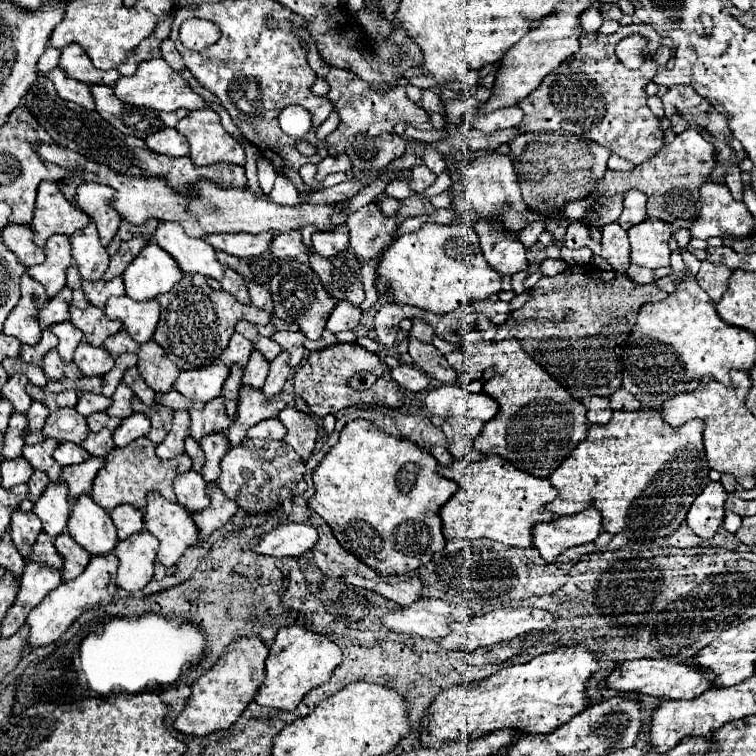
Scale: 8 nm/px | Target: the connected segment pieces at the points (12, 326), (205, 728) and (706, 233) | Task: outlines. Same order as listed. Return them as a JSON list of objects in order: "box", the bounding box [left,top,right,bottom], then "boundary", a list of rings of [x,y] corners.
[{"box":[3,273,49,345],"boundary":[[[27,273],[21,277],[21,299],[17,307],[9,313],[3,333],[17,337],[21,343],[35,345],[41,339],[41,325],[37,323],[37,315],[43,307],[43,303],[49,303],[49,297],[45,295],[45,287],[31,279]]]},{"box":[175,635,269,735],"boundary":[[[255,635],[229,643],[229,647],[225,647],[225,655],[221,655],[221,659],[217,659],[217,663],[191,685],[193,695],[183,713],[175,719],[175,729],[185,735],[209,735],[217,729],[229,729],[243,709],[255,699],[255,693],[263,683],[267,653],[269,647]]]},{"box":[689,183,755,237],"boundary":[[[705,183],[701,185],[701,211],[699,217],[689,227],[691,237],[747,237],[755,225],[751,213],[743,201],[735,201],[725,183]]]}]

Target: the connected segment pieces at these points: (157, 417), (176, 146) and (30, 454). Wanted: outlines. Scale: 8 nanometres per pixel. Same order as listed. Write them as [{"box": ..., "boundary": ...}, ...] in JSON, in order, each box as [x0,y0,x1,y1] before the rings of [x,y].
[{"box":[133,397,173,443],"boundary":[[[133,397],[133,411],[141,411],[143,415],[147,415],[151,419],[151,431],[149,431],[149,439],[153,443],[161,443],[161,439],[167,435],[167,431],[171,430],[173,411],[169,411],[167,407],[161,407],[161,405],[145,405],[139,397]]]},{"box":[145,129,189,157],"boundary":[[[161,129],[145,139],[151,151],[159,151],[163,155],[181,157],[189,153],[189,141],[177,129]]]},{"box":[23,439,61,483],"boundary":[[[45,439],[39,445],[25,445],[23,447],[23,457],[39,471],[45,471],[53,483],[59,481],[61,477],[61,465],[53,459],[53,451],[59,443],[53,443],[53,439]]]}]

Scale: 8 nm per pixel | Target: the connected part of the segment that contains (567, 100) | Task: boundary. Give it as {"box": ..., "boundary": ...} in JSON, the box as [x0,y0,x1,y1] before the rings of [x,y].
{"box":[519,23,663,165],"boundary":[[[631,23],[619,27],[613,35],[603,33],[583,33],[579,37],[579,51],[565,59],[555,71],[551,71],[541,85],[525,97],[519,107],[523,109],[523,123],[519,125],[527,133],[537,131],[571,131],[575,135],[585,135],[587,139],[611,149],[621,159],[627,159],[635,165],[651,159],[661,149],[663,131],[659,129],[659,119],[647,107],[645,85],[657,73],[657,63],[651,59],[651,69],[627,69],[615,57],[617,43],[631,35],[639,33],[649,39],[651,49],[659,49],[661,37],[653,27],[643,23]]]}

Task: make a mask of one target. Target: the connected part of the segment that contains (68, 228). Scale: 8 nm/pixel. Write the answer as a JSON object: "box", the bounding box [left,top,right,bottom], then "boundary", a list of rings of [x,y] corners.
{"box":[31,181,91,247],"boundary":[[[45,181],[39,185],[35,217],[31,221],[35,243],[39,247],[43,247],[51,235],[73,235],[77,229],[87,227],[89,221],[91,219],[85,215],[85,211],[63,197],[57,181]]]}

